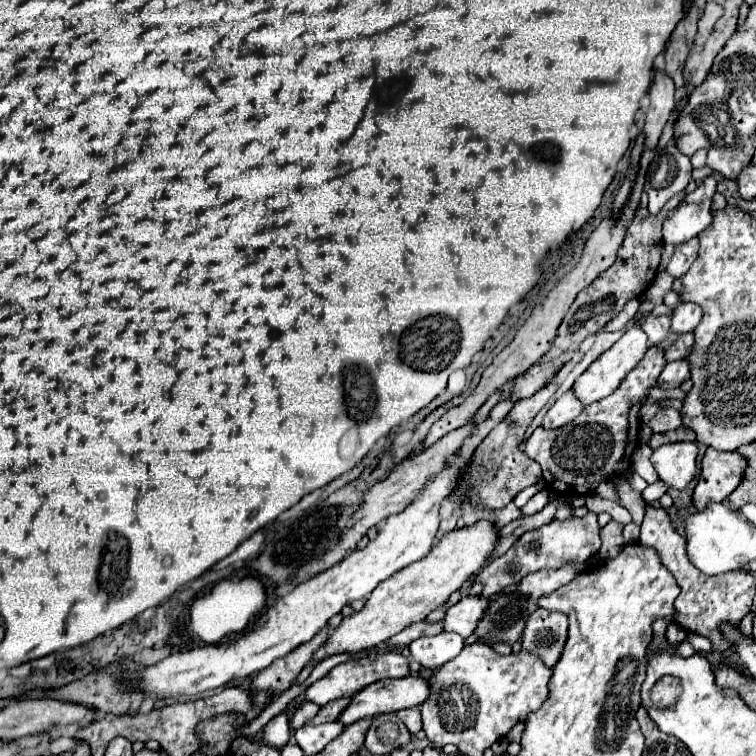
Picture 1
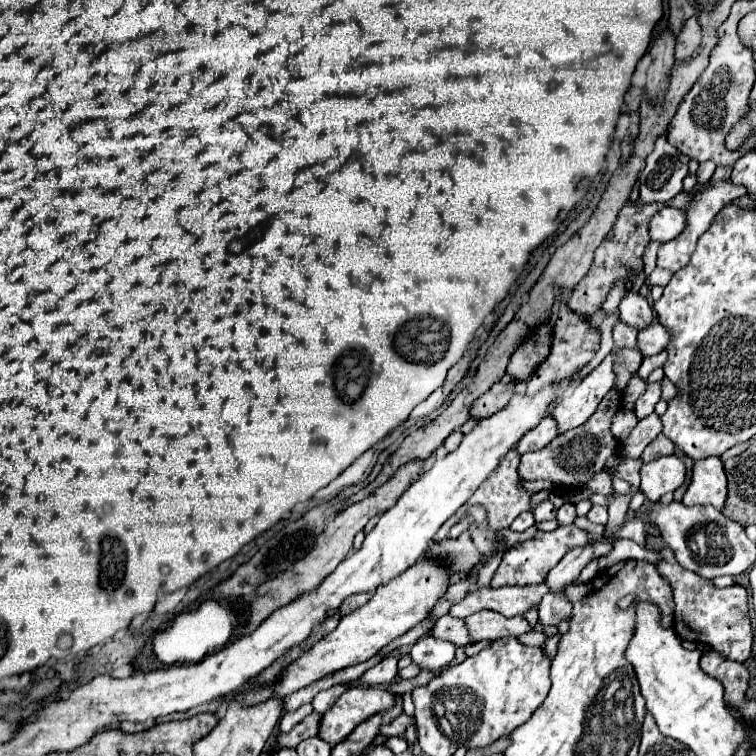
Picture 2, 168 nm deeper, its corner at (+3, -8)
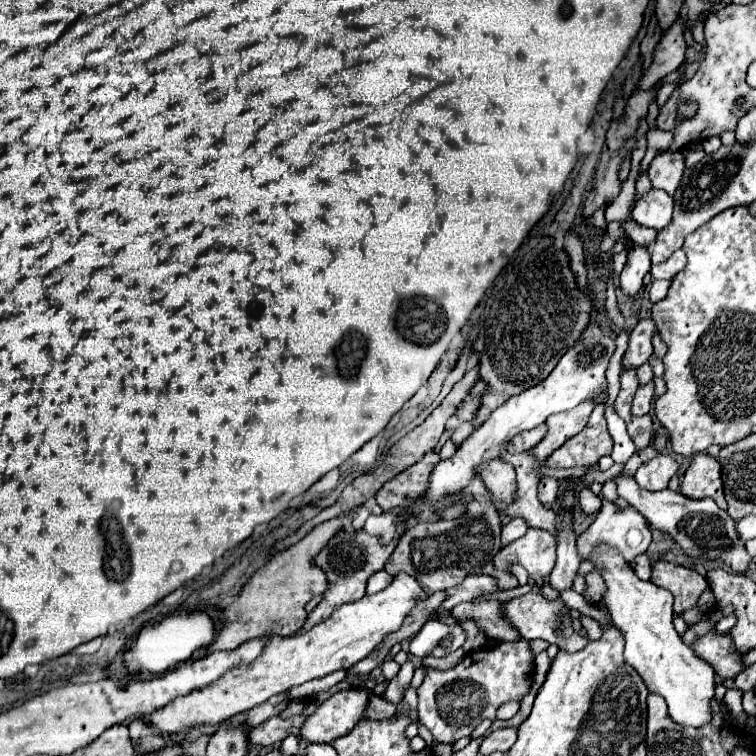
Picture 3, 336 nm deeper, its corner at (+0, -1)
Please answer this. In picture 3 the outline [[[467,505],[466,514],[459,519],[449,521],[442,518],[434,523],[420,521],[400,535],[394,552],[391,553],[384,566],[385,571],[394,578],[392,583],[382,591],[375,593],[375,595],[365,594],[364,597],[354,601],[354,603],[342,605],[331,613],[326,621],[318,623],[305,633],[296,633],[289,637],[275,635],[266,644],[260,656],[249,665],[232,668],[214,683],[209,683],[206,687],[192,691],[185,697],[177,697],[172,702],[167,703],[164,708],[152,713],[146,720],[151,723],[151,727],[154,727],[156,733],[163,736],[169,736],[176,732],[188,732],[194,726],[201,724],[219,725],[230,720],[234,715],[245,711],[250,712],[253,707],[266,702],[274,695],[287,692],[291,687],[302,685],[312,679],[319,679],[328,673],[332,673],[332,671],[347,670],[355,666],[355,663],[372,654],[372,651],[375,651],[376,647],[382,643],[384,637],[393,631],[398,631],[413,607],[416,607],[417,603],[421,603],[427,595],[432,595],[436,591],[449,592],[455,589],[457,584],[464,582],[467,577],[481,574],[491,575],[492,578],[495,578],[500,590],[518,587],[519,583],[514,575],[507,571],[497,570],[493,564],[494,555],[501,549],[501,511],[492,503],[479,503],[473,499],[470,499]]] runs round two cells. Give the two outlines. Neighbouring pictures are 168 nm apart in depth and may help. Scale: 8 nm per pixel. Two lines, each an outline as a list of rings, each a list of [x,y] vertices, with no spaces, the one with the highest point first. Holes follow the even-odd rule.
[[[470,499],[466,514],[453,521],[442,518],[429,523],[419,522],[400,535],[394,552],[384,569],[392,576],[400,571],[419,580],[425,596],[436,591],[449,592],[469,576],[487,574],[497,581],[500,590],[514,589],[519,583],[510,572],[494,568],[493,558],[501,549],[501,511],[492,503]]]
[[[400,571],[394,576],[392,583],[379,593],[375,593],[375,595],[365,594],[364,597],[354,601],[354,603],[342,605],[342,607],[331,613],[326,621],[318,623],[305,633],[296,633],[289,637],[275,635],[266,644],[260,656],[249,665],[232,668],[225,675],[221,675],[220,679],[214,681],[214,683],[209,683],[206,687],[192,691],[185,697],[177,697],[172,702],[167,703],[164,708],[152,713],[146,720],[151,723],[151,727],[154,727],[156,733],[163,736],[169,736],[176,732],[188,732],[194,726],[201,724],[219,725],[230,720],[234,715],[236,716],[245,711],[250,712],[253,707],[266,702],[274,695],[287,692],[291,687],[302,685],[312,679],[319,679],[328,675],[328,673],[332,673],[332,671],[347,670],[355,666],[355,663],[360,662],[361,659],[372,654],[372,651],[375,651],[376,647],[379,647],[382,643],[384,637],[387,637],[393,631],[398,631],[398,628],[402,627],[406,616],[410,614],[413,607],[416,607],[417,603],[422,602],[423,598],[425,598],[425,594],[419,580],[406,572]]]

